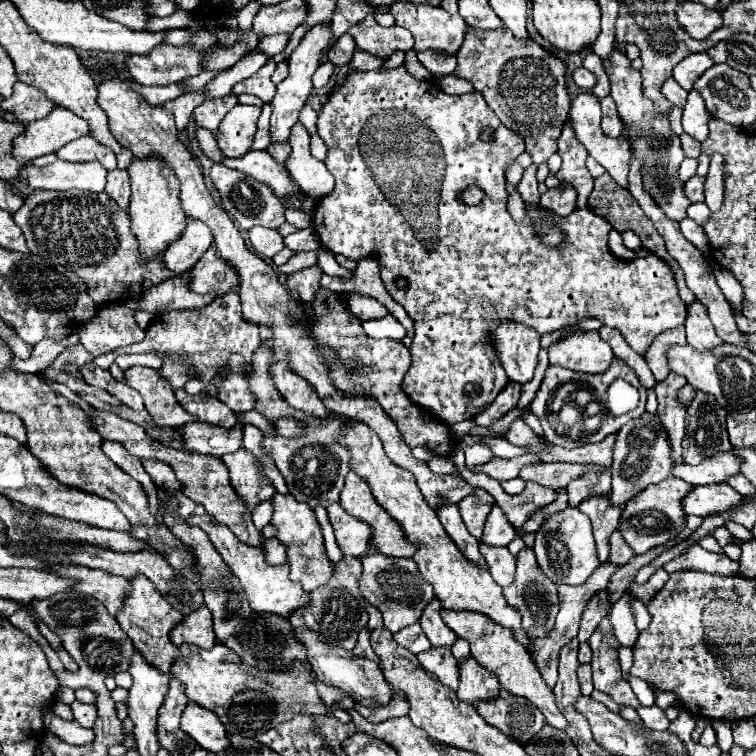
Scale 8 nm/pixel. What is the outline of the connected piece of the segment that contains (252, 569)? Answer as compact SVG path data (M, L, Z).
M176 494L178 502L180 502L180 510L178 514L192 526L200 526L212 540L212 544L216 546L216 550L220 552L220 556L224 558L224 562L232 568L232 572L238 576L246 596L248 596L248 602L250 602L250 608L256 610L256 612L272 612L272 614L278 614L278 616L284 616L288 618L294 610L298 608L304 608L310 604L310 594L304 592L300 588L300 584L296 584L294 580L288 578L288 562L280 564L280 566L272 566L264 560L264 550L262 548L254 548L254 546L248 546L244 542L240 542L228 528L224 528L222 524L216 524L208 514L206 510L192 502L190 498L186 498L184 494Z

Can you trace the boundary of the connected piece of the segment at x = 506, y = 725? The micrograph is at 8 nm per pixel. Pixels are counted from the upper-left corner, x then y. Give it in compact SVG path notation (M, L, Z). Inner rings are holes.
M502 688L496 700L478 704L476 710L488 724L522 744L526 744L546 724L542 712L532 702L522 696L512 696Z

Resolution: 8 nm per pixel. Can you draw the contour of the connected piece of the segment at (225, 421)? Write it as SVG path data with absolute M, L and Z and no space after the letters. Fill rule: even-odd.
M178 388L174 394L182 408L198 416L202 422L210 422L224 428L232 428L236 424L236 412L232 412L212 394L188 394L184 388Z

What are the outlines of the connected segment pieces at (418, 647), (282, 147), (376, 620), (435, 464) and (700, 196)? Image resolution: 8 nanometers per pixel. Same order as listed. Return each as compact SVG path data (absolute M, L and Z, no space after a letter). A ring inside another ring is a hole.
M420 622L418 624L410 624L408 628L402 628L400 632L396 632L394 634L394 640L400 646L408 648L410 652L414 652L414 654L424 652L424 650L428 650L432 646L432 644L428 644L428 638L424 636L424 632L420 628Z
M284 142L284 144L270 144L270 146L268 146L268 152L270 152L280 164L284 164L284 160L288 158L288 152L290 152L290 144L288 144L288 142Z
M367 603L366 611L368 612L368 616L369 616L368 627L369 627L370 632L374 630L374 628L376 627L383 626L382 613L380 612L380 610L378 610L378 608Z
M435 456L432 460L427 462L427 465L435 474L457 474L452 460L444 456Z
M692 176L686 184L686 196L692 200L692 202L704 202L704 178L700 176Z

